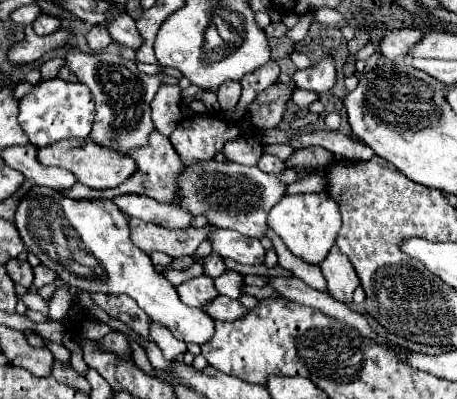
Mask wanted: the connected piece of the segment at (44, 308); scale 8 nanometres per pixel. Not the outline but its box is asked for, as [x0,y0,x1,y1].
[18,293,48,319]

